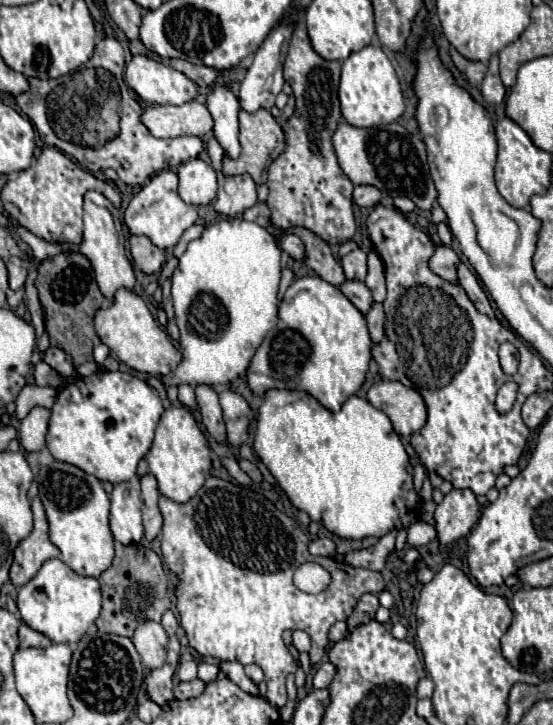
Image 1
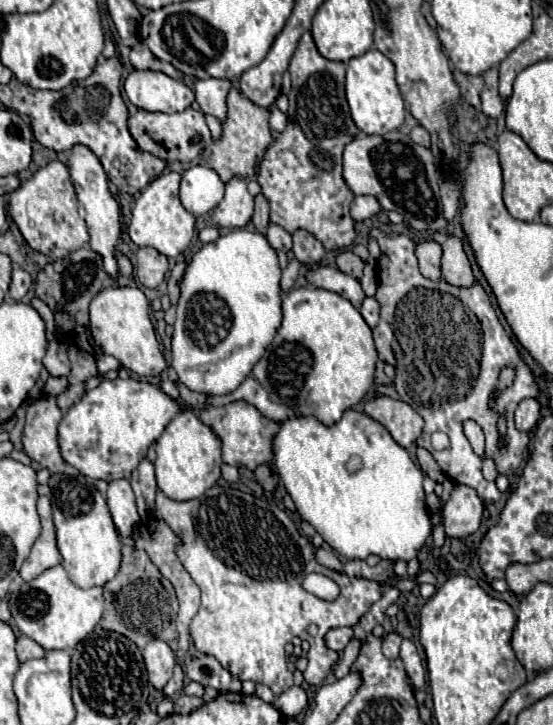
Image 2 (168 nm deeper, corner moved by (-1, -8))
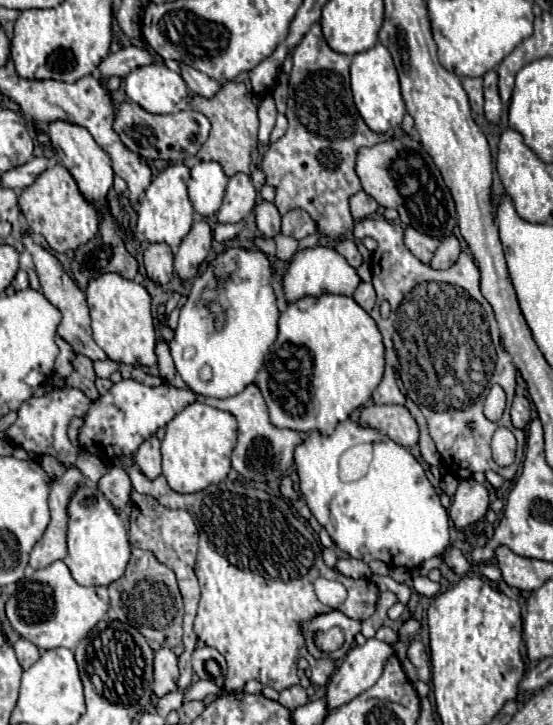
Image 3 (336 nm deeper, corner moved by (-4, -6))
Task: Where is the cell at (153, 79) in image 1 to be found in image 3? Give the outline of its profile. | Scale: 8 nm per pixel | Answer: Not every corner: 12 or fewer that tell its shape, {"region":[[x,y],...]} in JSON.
{"region":[[162,62],[124,78],[132,102],[152,114],[188,108],[182,76]]}

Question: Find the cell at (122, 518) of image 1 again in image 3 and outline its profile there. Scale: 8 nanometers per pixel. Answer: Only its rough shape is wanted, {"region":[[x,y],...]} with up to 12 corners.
{"region":[[112,466],[98,482],[114,510],[130,502],[132,482]]}

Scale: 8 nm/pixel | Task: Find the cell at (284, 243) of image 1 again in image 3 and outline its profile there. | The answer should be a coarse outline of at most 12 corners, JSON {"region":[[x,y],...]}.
{"region":[[272,202],[256,206],[256,224],[266,238],[280,234],[280,212]]}

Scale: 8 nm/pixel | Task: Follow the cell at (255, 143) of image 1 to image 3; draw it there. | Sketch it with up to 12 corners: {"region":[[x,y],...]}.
{"region":[[244,84],[192,98],[212,130],[200,160],[250,174],[258,106]]}

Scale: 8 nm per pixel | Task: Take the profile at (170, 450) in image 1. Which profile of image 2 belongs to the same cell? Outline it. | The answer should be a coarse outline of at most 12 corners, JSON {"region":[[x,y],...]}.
{"region":[[193,410],[155,450],[157,486],[199,498],[221,478],[221,438]]}

